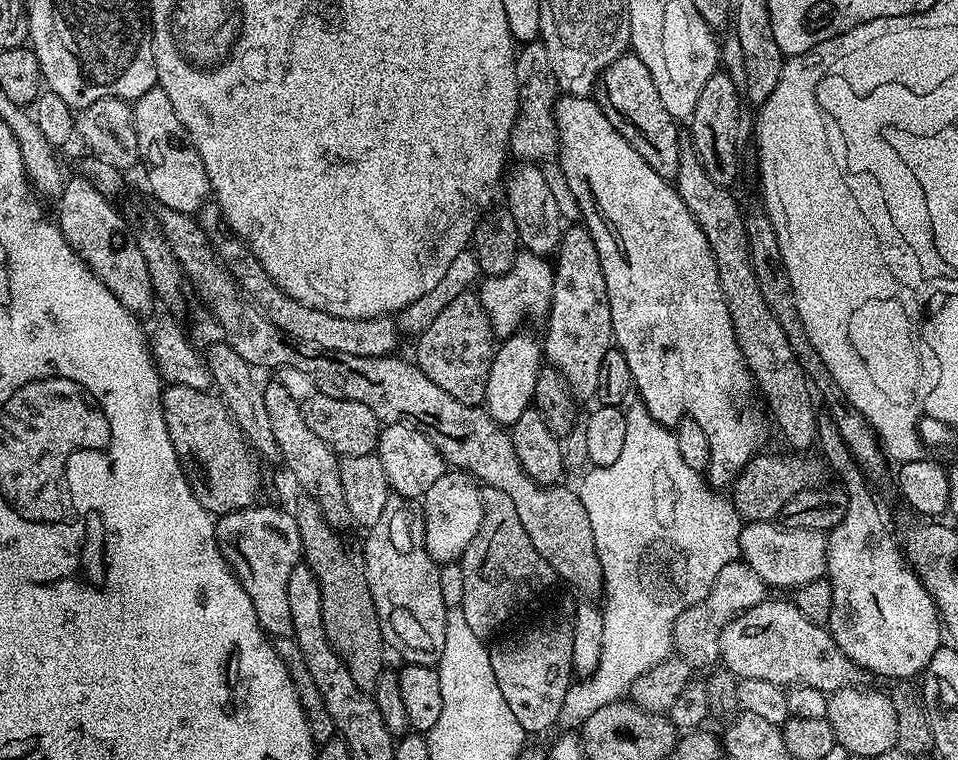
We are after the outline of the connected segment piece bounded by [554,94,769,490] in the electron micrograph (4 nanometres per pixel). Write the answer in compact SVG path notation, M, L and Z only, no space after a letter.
M561 95L554 105L556 113L556 129L560 135L560 146L558 149L558 163L560 173L566 178L566 186L570 186L570 194L574 194L574 202L578 202L580 220L589 234L594 238L594 246L598 246L598 258L606 278L606 294L610 302L610 322L612 323L612 338L615 347L620 349L626 358L626 366L630 366L634 392L639 403L646 406L648 413L656 419L659 424L676 426L683 416L689 416L698 427L704 431L704 436L708 439L708 448L712 451L712 461L708 464L706 479L713 489L727 489L736 480L740 469L745 468L752 457L761 451L764 439L768 436L768 424L766 412L759 403L752 404L752 392L754 396L754 381L752 371L748 369L748 364L744 361L744 355L738 342L736 341L736 331L734 322L730 318L730 310L726 306L726 298L722 294L722 286L718 282L718 266L714 262L714 254L710 250L710 242L706 242L706 234L698 226L694 214L682 202L682 198L676 192L675 187L663 178L622 138L622 134L612 125L610 118L602 114L602 110L596 104L595 99L588 96Z

